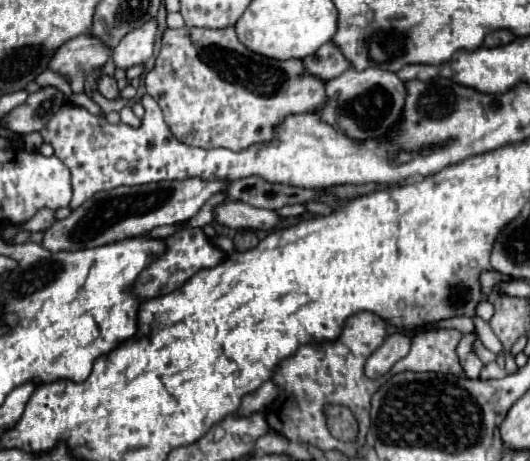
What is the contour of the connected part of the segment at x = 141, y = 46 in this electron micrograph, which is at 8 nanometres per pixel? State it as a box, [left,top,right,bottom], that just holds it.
[112,19,158,69]

